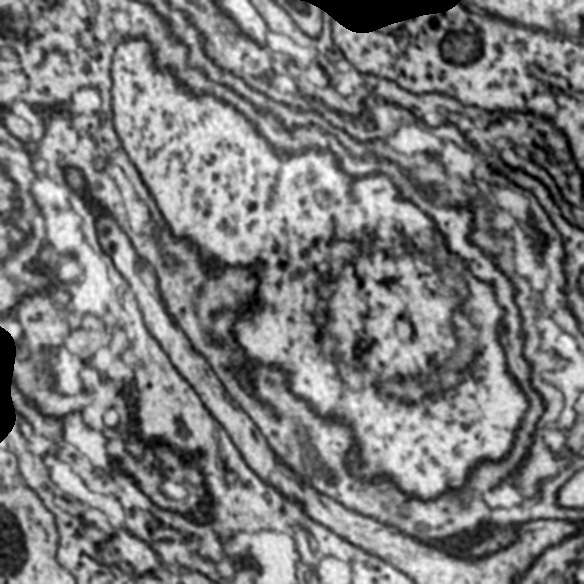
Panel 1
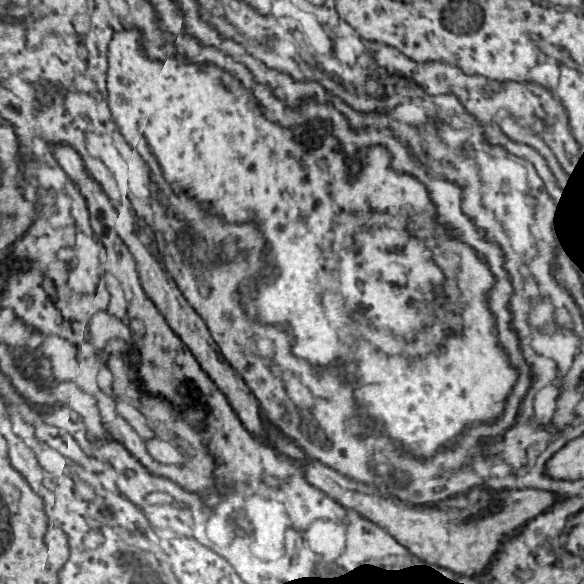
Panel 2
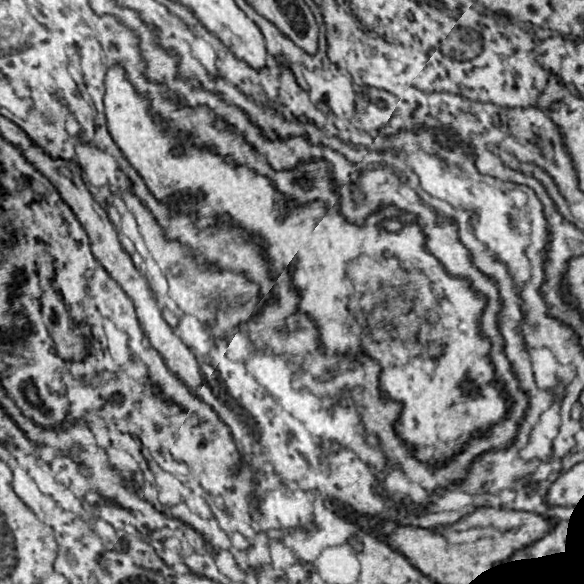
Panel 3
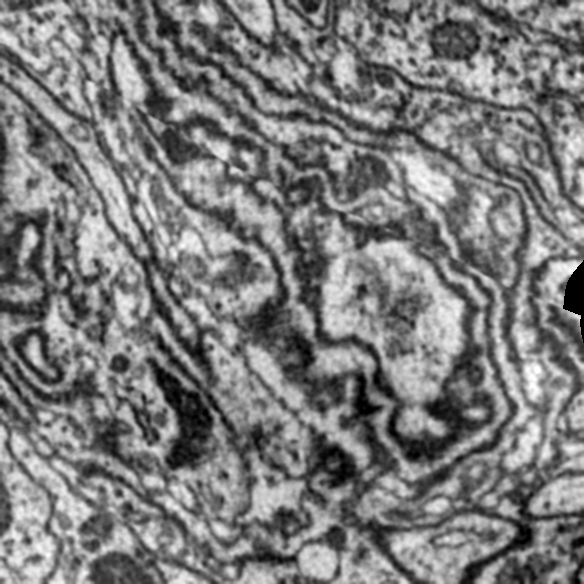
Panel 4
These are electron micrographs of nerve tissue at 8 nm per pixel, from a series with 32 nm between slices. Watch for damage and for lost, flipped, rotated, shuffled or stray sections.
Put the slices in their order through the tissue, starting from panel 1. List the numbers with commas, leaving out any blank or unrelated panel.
1, 2, 3, 4

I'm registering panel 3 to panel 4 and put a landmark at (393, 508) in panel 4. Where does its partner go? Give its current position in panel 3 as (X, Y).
(409, 509)

